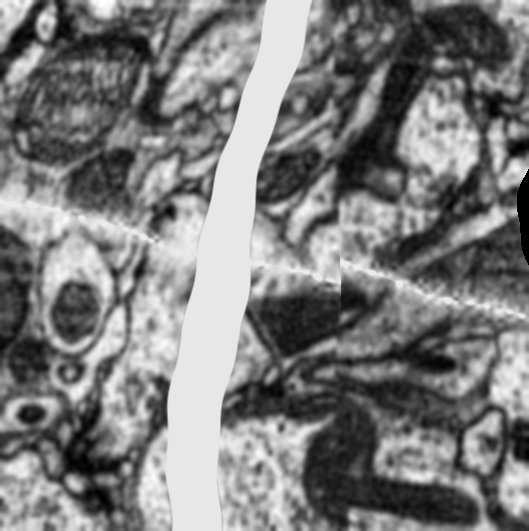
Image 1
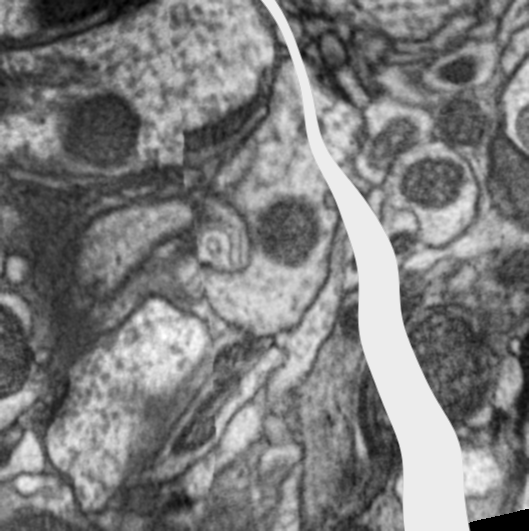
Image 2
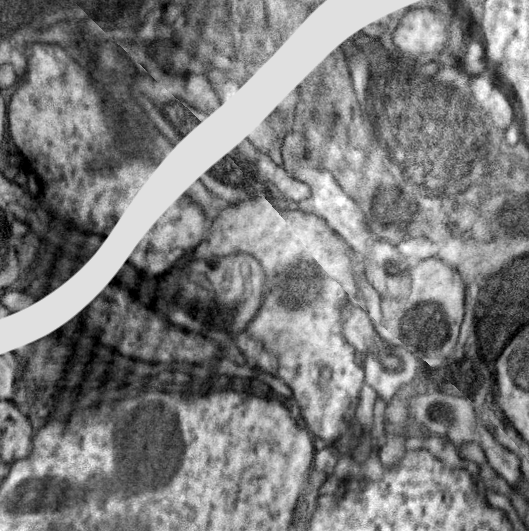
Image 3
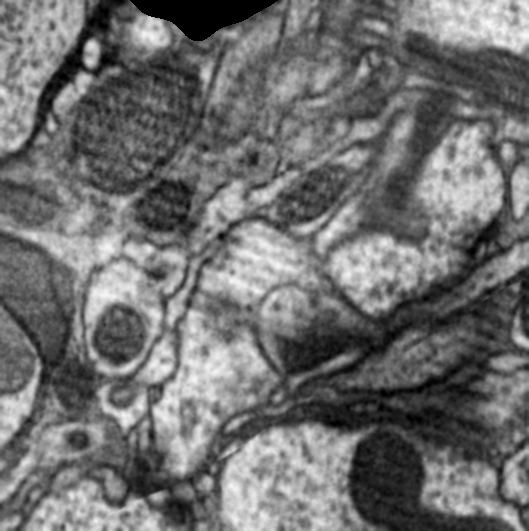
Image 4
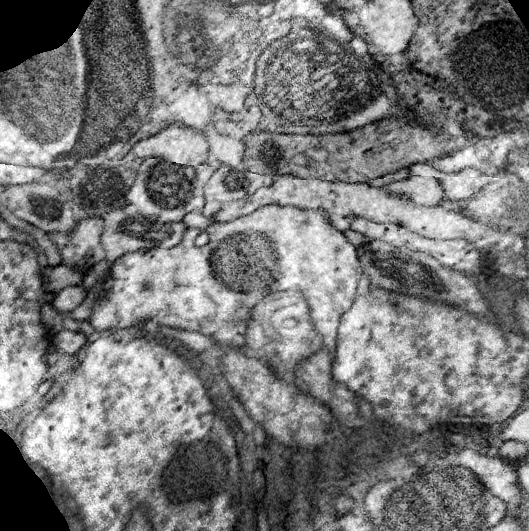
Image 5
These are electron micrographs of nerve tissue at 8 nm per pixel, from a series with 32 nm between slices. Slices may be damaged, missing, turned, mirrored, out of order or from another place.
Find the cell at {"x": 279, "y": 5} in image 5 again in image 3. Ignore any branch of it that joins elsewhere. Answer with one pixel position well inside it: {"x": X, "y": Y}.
{"x": 491, "y": 101}

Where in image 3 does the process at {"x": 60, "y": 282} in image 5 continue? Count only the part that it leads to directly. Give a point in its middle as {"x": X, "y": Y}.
{"x": 391, "y": 455}

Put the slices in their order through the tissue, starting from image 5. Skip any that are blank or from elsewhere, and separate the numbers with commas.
5, 2, 3, 4, 1

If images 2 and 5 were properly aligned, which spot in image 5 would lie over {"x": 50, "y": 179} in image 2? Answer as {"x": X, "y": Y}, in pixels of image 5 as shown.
{"x": 258, "y": 494}

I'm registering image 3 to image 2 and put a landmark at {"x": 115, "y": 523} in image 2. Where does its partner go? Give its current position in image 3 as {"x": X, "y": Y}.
{"x": 73, "y": 32}

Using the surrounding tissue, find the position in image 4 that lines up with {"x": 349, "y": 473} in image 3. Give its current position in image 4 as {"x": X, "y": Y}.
{"x": 180, "y": 497}

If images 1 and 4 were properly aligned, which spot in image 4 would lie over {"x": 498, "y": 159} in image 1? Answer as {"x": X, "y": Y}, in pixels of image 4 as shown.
{"x": 520, "y": 203}

